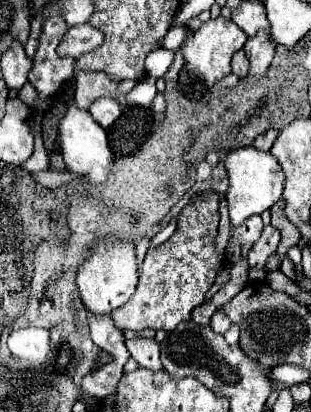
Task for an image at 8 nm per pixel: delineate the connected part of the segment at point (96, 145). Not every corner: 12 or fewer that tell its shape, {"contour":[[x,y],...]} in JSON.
{"contour":[[73,99],[59,121],[67,171],[103,183],[107,133]]}

